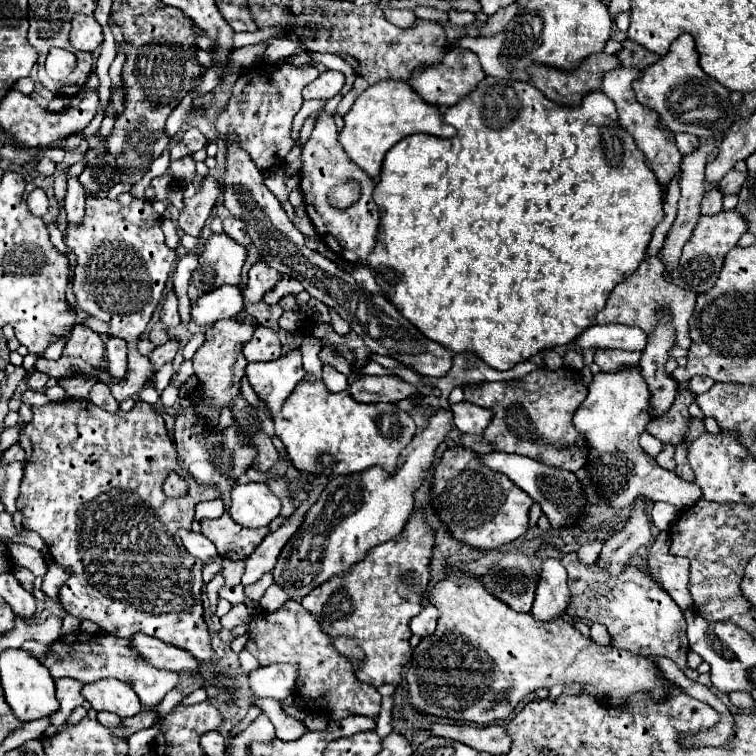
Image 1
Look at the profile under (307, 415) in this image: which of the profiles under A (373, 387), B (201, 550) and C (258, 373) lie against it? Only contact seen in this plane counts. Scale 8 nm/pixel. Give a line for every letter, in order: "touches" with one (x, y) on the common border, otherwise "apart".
A: touches (368, 402)
B: apart
C: touches (288, 396)

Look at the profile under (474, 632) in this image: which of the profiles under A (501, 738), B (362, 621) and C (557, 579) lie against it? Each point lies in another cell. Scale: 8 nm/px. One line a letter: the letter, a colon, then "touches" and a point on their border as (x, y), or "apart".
A: touches (487, 725)
B: touches (422, 594)
C: touches (542, 619)

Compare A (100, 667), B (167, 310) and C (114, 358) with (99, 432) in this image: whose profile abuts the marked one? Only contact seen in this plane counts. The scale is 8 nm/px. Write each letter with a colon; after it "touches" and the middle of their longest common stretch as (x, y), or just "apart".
A: touches (116, 635)
B: apart
C: apart

